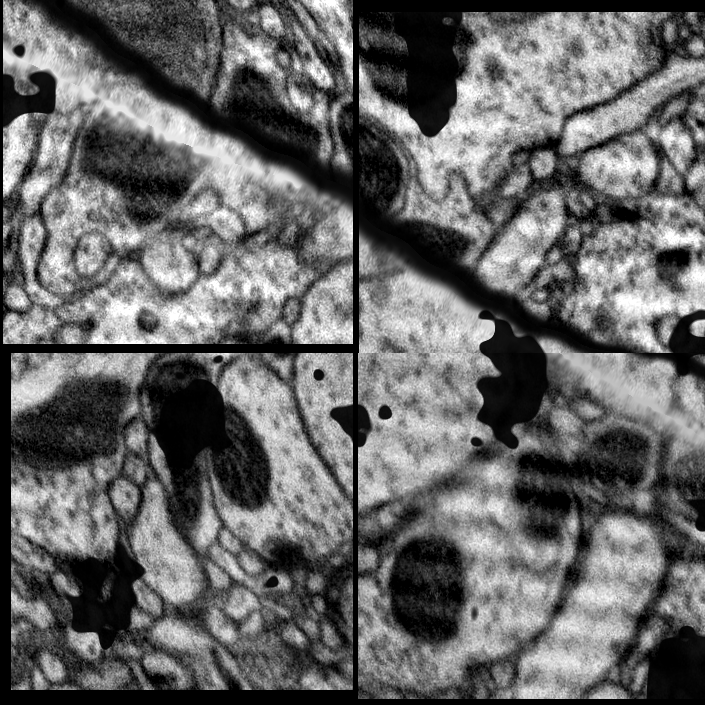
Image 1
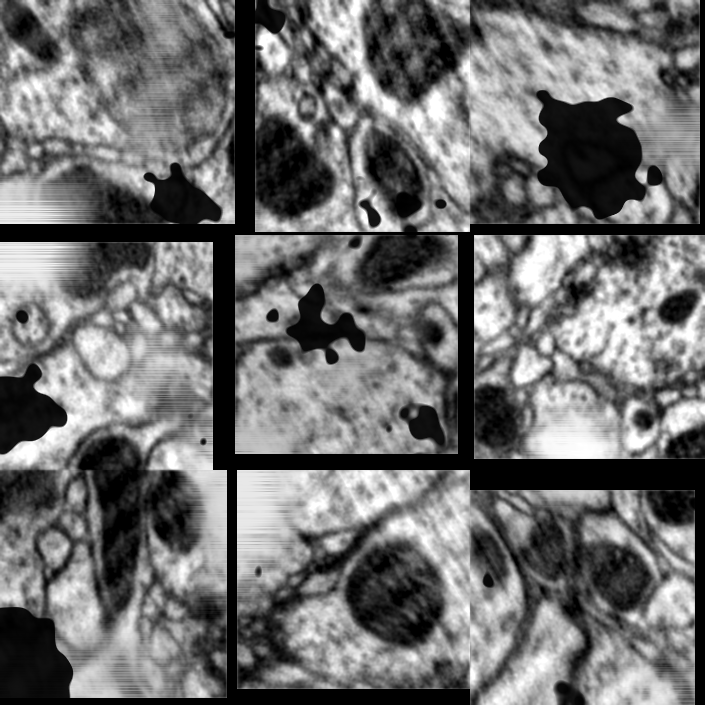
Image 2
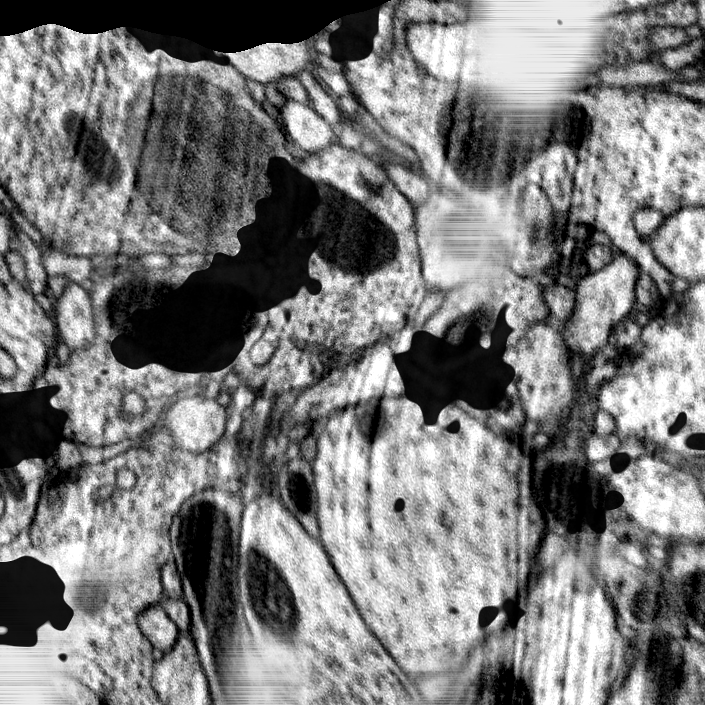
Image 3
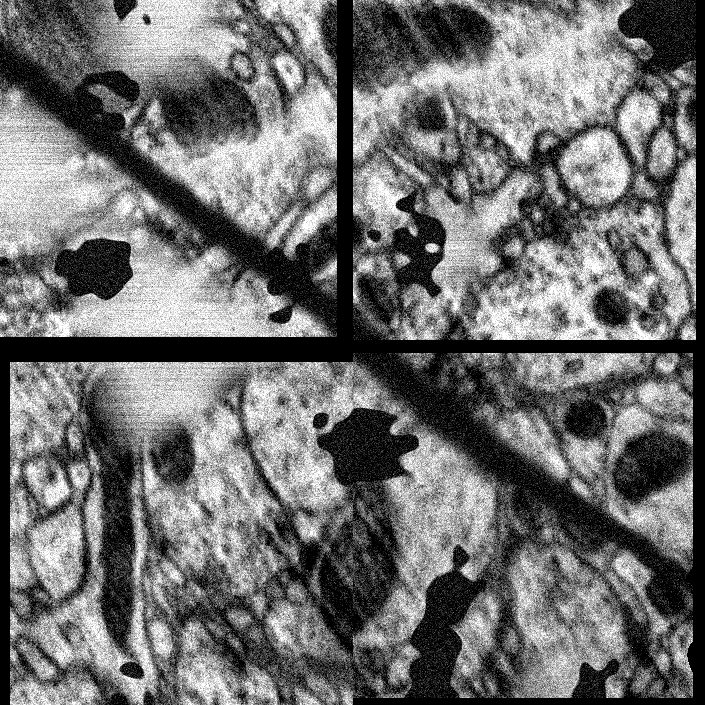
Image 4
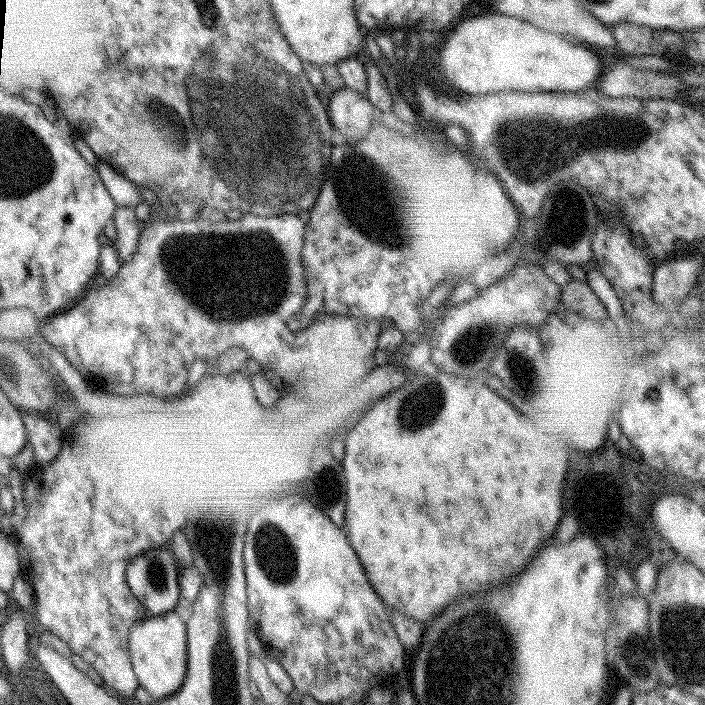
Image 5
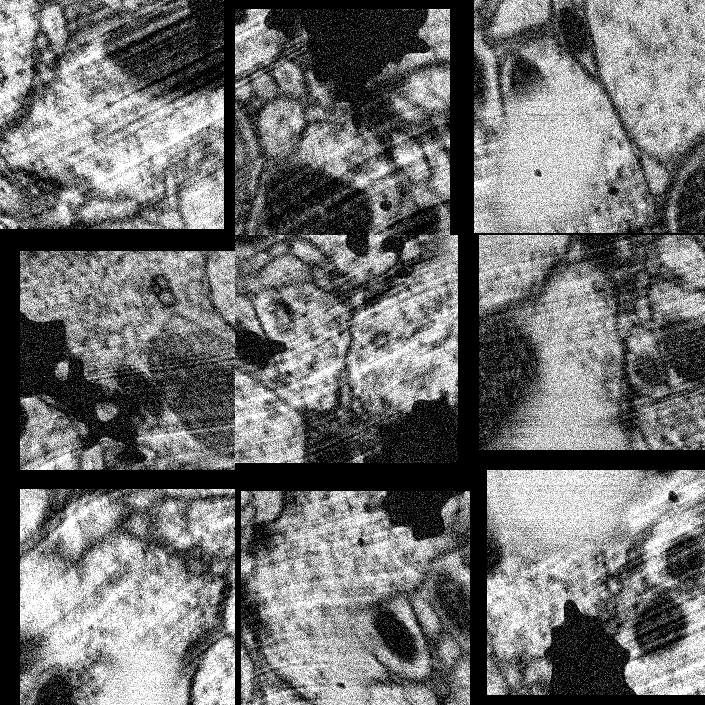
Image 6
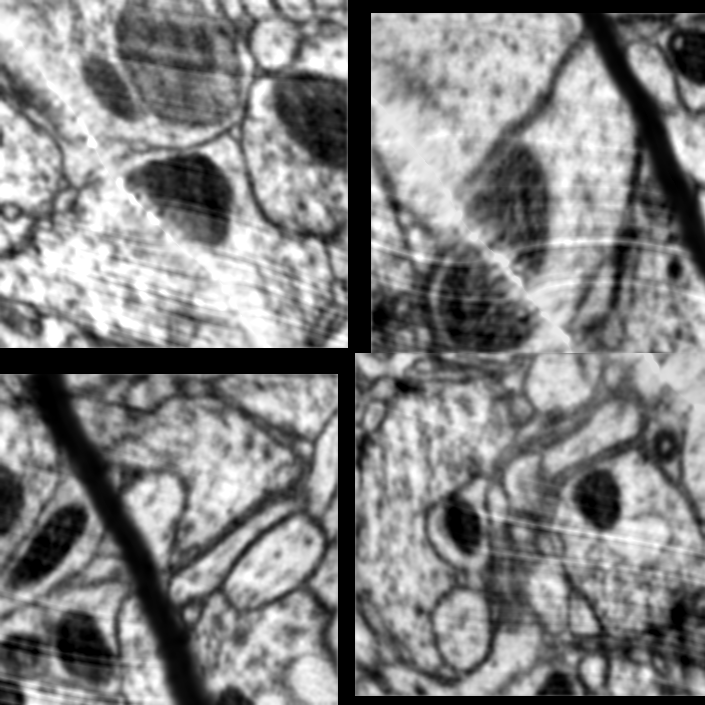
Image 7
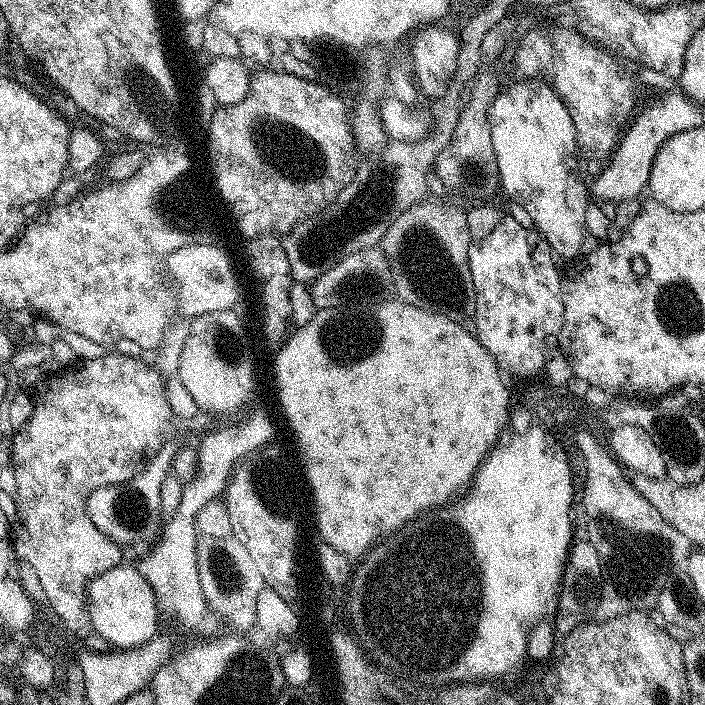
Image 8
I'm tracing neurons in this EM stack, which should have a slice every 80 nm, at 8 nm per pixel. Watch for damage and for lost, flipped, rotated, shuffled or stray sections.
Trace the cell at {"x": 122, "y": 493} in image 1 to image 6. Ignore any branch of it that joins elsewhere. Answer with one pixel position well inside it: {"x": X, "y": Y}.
{"x": 392, "y": 637}

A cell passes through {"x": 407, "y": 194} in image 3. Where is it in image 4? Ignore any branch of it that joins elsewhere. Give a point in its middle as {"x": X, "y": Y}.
{"x": 290, "y": 72}

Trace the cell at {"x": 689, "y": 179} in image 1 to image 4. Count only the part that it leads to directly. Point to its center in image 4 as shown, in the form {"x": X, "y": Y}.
{"x": 662, "y": 160}

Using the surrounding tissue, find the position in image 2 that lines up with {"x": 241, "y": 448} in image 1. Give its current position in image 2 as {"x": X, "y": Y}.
{"x": 178, "y": 505}

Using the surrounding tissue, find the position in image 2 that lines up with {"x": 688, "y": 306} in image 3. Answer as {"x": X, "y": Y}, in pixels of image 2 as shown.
{"x": 646, "y": 251}

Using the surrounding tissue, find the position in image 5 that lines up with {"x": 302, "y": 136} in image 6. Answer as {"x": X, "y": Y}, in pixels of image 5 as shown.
{"x": 367, "y": 135}

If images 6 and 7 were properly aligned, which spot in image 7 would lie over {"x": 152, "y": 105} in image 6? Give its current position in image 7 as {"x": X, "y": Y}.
{"x": 146, "y": 261}

